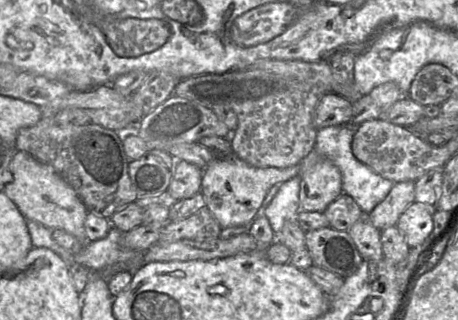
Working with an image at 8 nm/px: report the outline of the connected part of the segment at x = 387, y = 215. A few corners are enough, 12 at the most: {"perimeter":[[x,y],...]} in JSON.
{"perimeter":[[415,182],[394,183],[370,213],[380,231],[396,226],[415,202]]}

